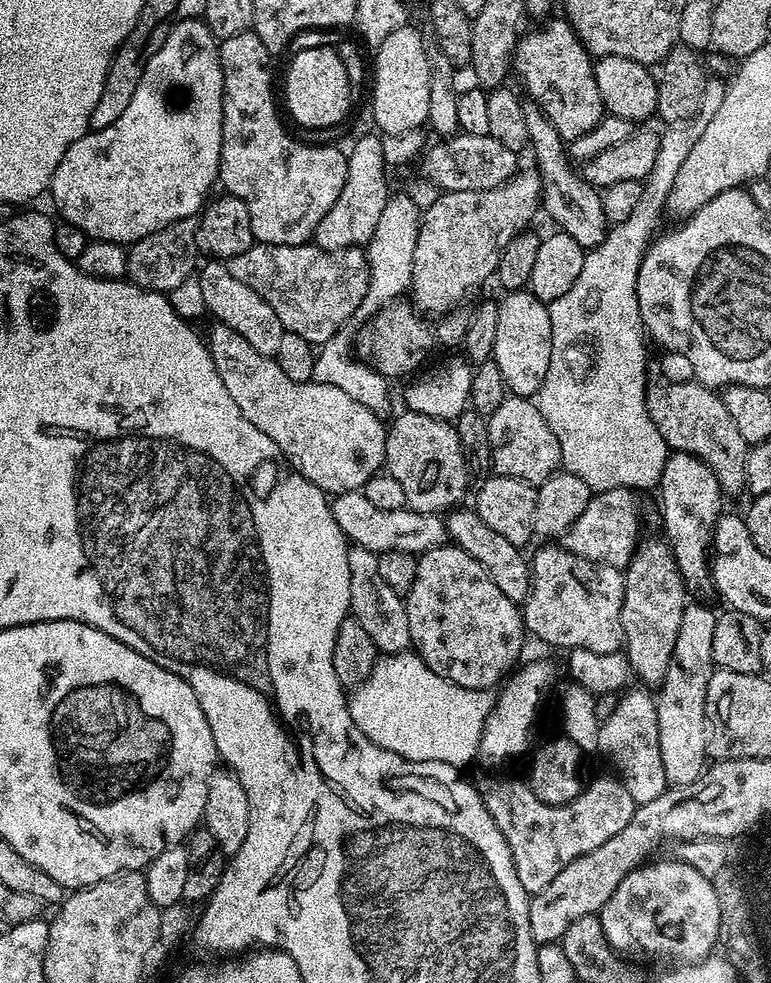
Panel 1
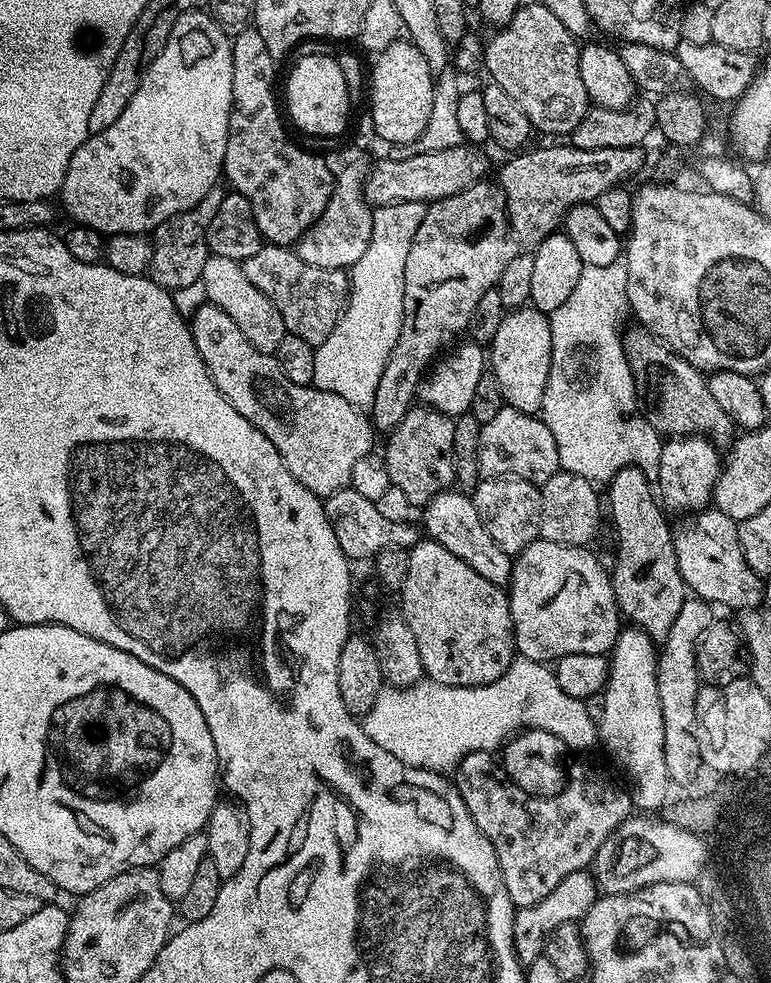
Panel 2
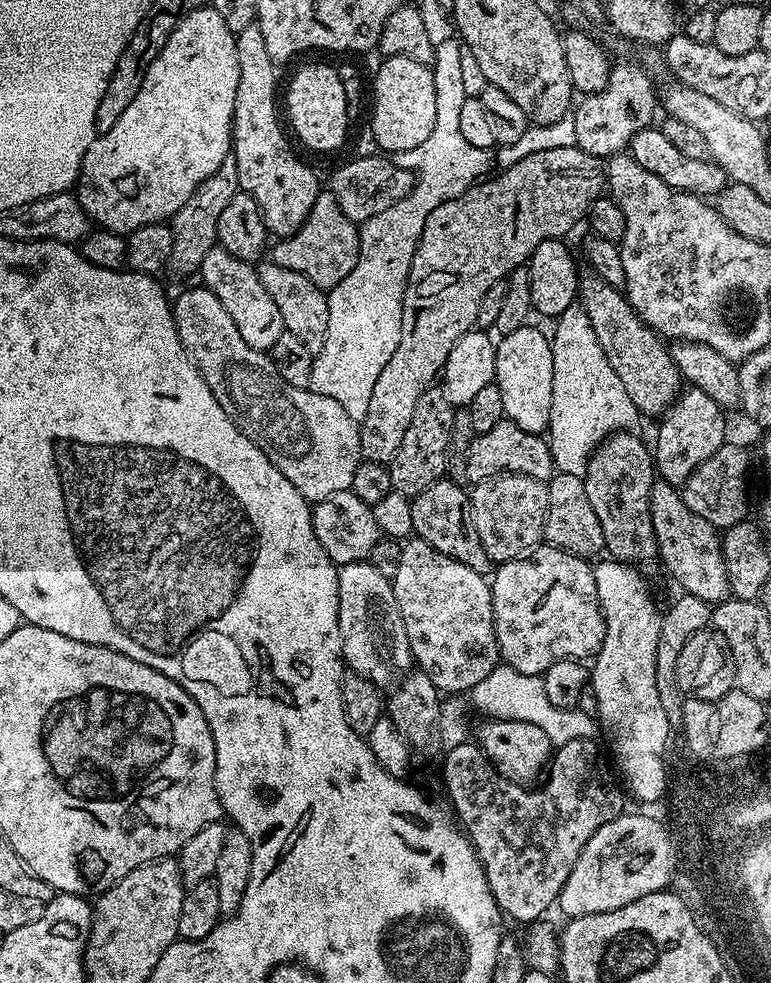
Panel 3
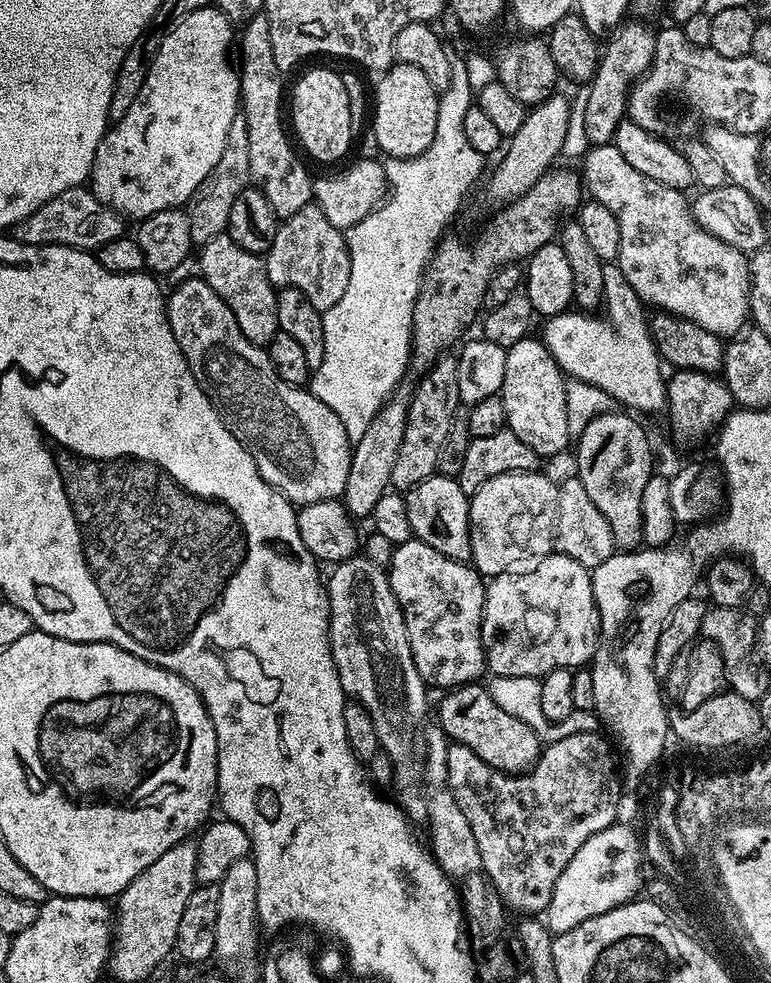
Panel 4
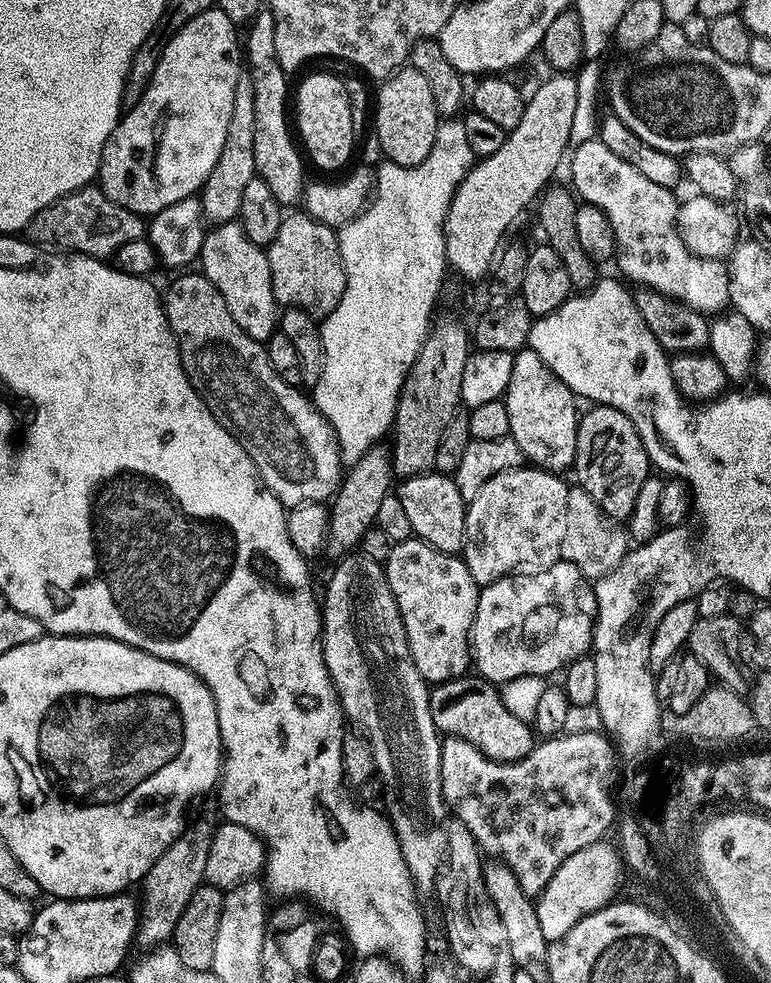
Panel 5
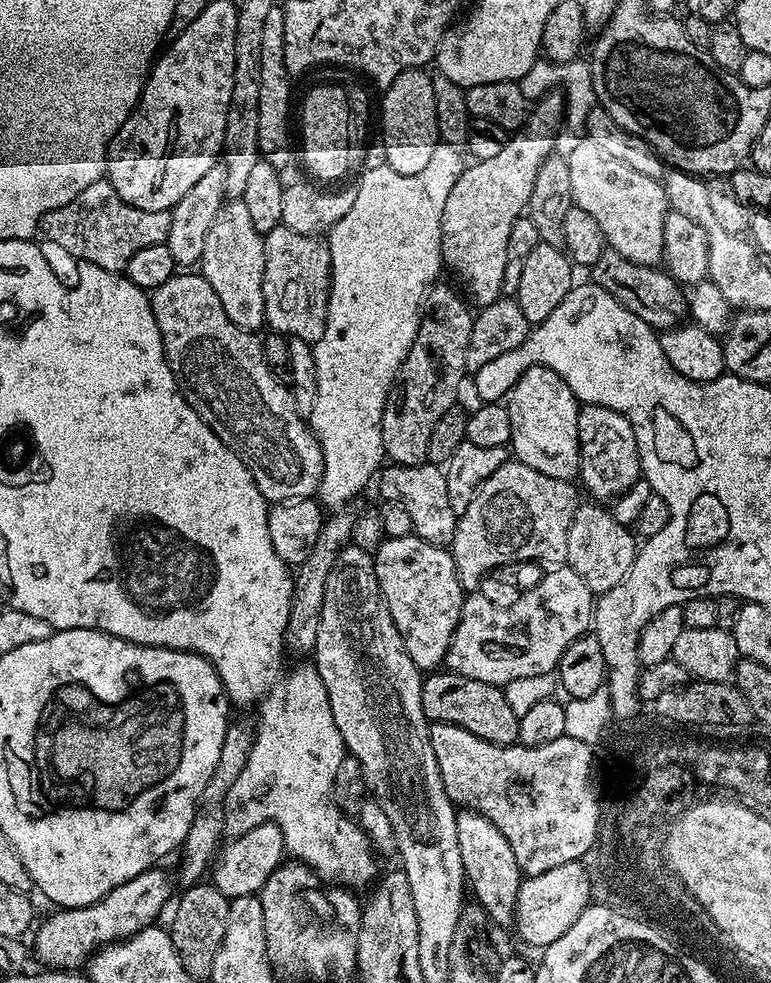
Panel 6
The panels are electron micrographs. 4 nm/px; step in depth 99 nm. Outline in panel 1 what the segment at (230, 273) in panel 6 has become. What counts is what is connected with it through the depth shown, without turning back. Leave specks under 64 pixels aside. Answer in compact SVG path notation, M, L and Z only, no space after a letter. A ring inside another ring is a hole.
M209 259L208 265L201 267L198 272L200 276L200 296L204 304L216 315L219 323L230 326L230 330L238 330L254 350L263 356L275 357L282 334L285 332L282 322L278 322L278 314L266 303L250 286L245 286L230 274L227 263Z

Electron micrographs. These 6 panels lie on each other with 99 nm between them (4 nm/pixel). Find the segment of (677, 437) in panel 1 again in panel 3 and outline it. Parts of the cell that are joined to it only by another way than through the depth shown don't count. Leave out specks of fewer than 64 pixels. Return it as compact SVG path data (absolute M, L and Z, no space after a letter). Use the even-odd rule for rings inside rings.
M584 270L579 273L578 304L584 309L586 318L590 318L594 338L598 338L602 354L606 354L610 366L614 366L614 374L622 378L622 386L626 386L626 394L630 394L630 402L634 402L637 413L663 417L682 391L682 377L672 361L669 345L641 320L627 295L610 286L598 272Z

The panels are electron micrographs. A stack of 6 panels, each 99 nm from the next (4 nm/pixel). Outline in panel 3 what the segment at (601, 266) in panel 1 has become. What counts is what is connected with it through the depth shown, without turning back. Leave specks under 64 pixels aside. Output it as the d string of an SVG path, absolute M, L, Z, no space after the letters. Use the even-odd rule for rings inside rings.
M579 306L567 308L561 316L555 317L554 324L556 329L550 332L554 358L554 394L546 439L556 463L556 472L583 476L596 447L613 432L635 429L638 413L634 402L630 402L630 394L626 394L626 386L622 386L622 378L614 374L614 366L610 366L606 354L602 354L602 346L598 346L598 338L594 338L594 326L590 326L590 318L586 318L584 309Z

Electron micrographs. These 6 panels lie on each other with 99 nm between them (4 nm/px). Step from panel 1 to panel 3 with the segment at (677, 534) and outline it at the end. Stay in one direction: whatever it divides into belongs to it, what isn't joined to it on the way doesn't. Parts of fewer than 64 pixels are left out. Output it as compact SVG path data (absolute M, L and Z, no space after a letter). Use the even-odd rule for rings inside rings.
M685 387L659 421L660 429L654 443L654 463L659 479L668 484L684 485L686 478L690 478L690 474L710 458L710 454L725 444L724 416L725 409L720 408L714 398L702 394L702 390L697 388Z

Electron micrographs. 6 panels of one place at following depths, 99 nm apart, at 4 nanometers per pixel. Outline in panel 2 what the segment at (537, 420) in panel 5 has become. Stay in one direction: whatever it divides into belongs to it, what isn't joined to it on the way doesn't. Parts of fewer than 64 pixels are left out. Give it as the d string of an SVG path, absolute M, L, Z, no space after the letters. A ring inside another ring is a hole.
M531 306L511 309L505 315L502 326L498 326L498 334L494 334L490 345L490 372L502 390L505 405L523 412L539 413L546 390L546 378L550 378L551 361L549 317Z

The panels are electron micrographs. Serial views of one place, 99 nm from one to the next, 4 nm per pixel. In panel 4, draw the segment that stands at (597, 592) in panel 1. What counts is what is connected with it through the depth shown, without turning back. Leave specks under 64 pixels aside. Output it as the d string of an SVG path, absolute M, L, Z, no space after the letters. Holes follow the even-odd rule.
M557 551L539 557L529 568L532 568L529 572L513 570L491 577L484 589L480 637L484 643L484 663L492 676L542 678L550 670L583 668L596 655L596 641L600 639L600 611L596 608L591 571L574 562L574 558Z

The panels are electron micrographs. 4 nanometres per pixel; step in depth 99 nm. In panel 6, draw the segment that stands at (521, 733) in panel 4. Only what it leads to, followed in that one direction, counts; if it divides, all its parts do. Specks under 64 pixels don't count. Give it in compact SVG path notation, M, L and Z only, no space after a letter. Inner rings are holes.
M437 670L422 680L422 710L430 722L462 726L491 744L515 744L519 741L520 718L510 710L503 687L477 680L467 680L456 672Z

